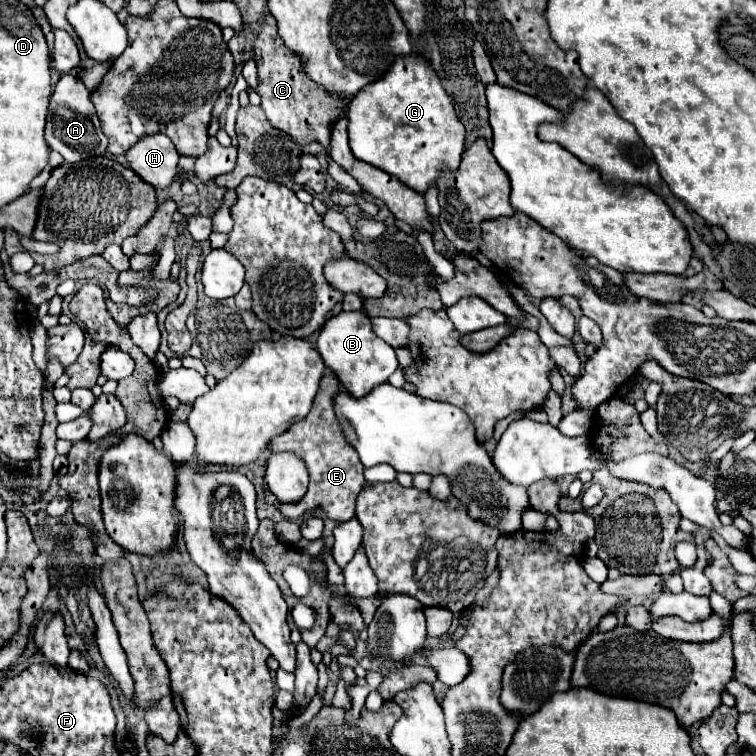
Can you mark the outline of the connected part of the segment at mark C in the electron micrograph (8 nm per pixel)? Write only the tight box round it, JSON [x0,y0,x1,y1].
[254,14,346,152]

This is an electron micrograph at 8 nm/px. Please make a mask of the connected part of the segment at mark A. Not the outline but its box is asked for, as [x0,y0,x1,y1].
[46,74,106,164]

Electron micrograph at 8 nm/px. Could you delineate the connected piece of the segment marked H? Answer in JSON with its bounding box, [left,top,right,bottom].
[126,134,180,188]

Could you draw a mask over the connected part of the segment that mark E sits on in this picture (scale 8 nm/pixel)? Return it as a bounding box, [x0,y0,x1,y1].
[270,370,366,522]

